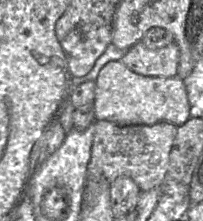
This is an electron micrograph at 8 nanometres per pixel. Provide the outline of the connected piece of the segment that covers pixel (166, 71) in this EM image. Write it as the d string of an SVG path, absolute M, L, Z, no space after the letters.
M139 41L126 52L120 62L142 76L171 78L177 76L179 55L179 47L174 41L156 50L148 49Z

